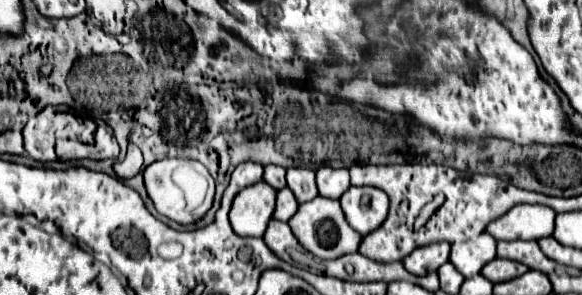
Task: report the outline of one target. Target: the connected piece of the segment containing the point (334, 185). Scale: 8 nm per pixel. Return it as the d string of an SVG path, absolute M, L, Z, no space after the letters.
M321 166L317 170L317 188L319 194L325 198L341 198L343 192L349 188L349 170L345 168L329 168Z

